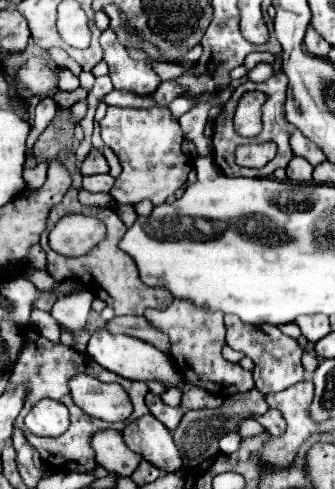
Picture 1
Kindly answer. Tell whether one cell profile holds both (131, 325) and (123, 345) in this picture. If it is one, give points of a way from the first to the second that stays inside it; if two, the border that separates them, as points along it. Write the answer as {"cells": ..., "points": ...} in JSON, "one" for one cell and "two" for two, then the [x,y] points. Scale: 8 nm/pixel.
{"cells":"two","points":[[104,328],[107,332],[114,335],[127,335],[144,340],[149,342],[149,344],[153,344],[155,348],[159,348],[161,352],[168,353]]}

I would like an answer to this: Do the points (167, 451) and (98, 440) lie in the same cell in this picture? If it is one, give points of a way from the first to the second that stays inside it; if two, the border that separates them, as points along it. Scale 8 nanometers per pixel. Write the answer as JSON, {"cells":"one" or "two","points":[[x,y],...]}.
{"cells":"two","points":[[122,433],[127,448],[140,454],[142,459]]}

